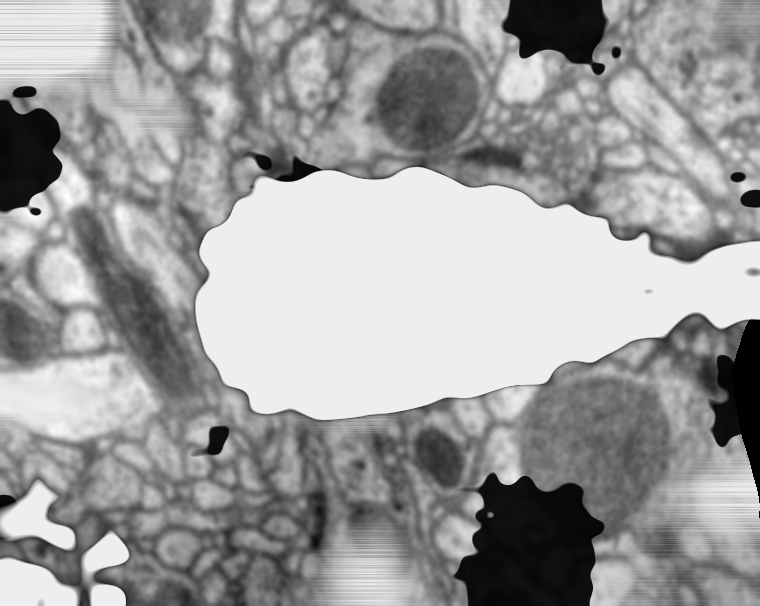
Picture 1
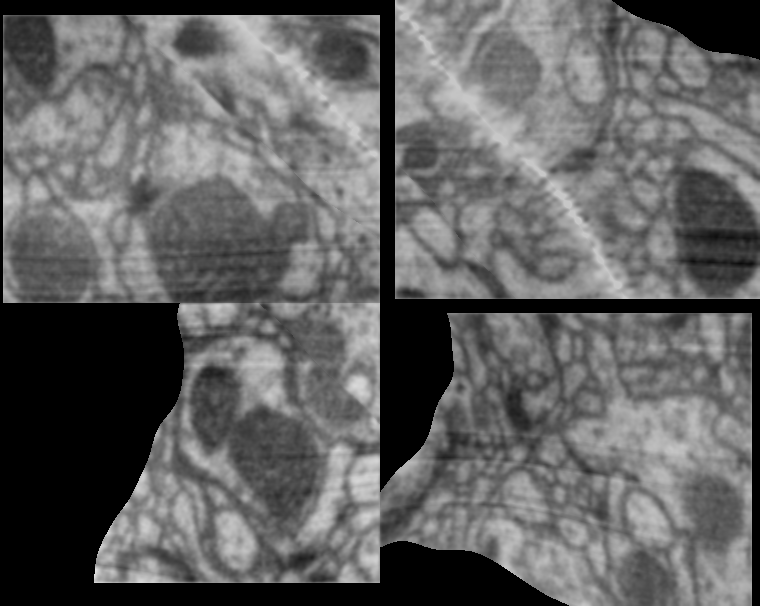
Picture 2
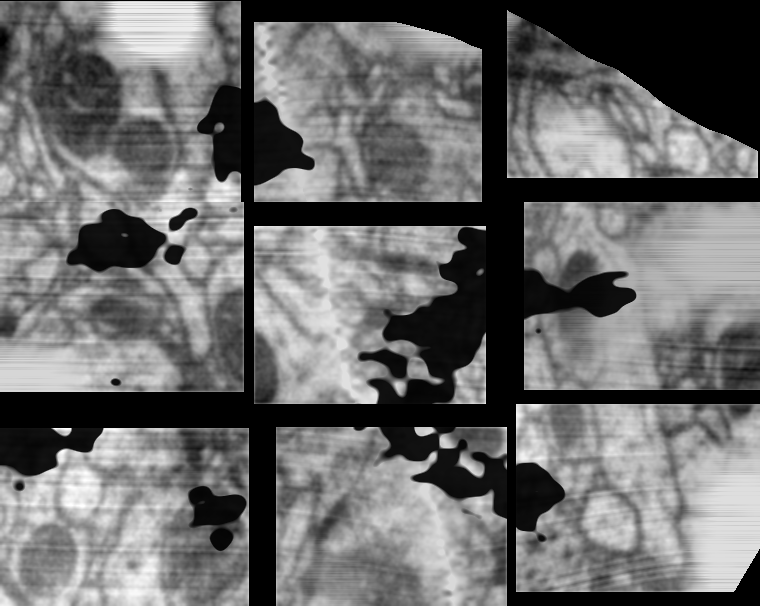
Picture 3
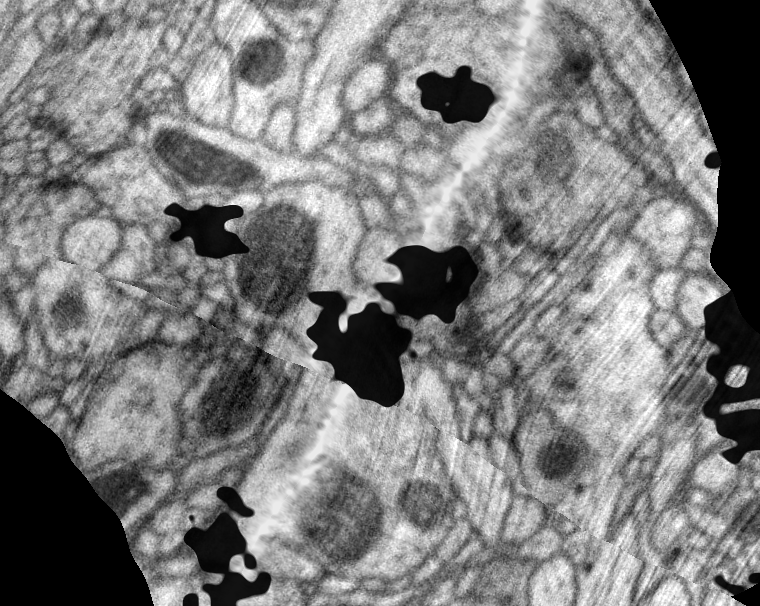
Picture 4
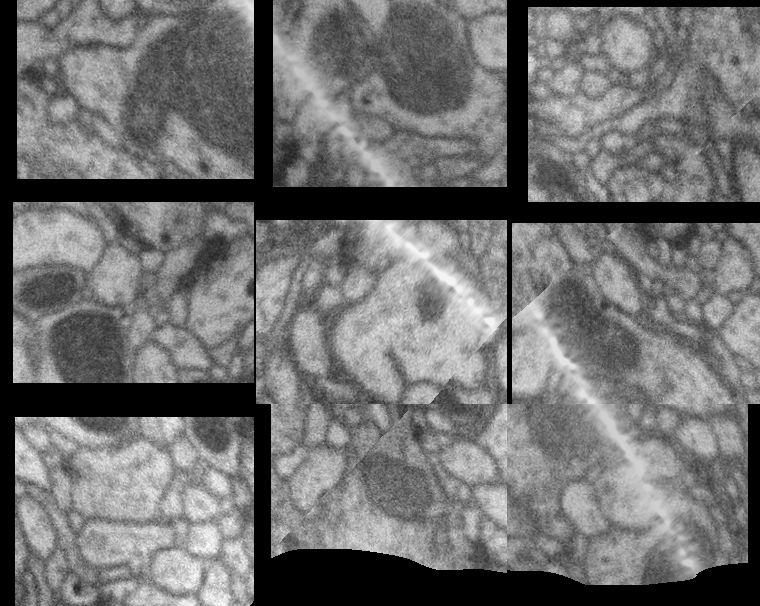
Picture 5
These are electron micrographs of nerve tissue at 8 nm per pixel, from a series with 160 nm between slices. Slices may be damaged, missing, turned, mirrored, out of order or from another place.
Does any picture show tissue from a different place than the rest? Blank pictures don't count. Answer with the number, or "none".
none

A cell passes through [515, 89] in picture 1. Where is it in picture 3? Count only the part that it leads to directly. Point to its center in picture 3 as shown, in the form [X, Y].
[81, 492]

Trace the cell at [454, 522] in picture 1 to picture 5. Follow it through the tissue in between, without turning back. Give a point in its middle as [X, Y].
[467, 461]

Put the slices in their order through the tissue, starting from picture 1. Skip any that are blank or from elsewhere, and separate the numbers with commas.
1, 5, 2, 3, 4

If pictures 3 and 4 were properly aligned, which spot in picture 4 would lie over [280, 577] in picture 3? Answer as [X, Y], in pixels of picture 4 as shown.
[253, 455]

